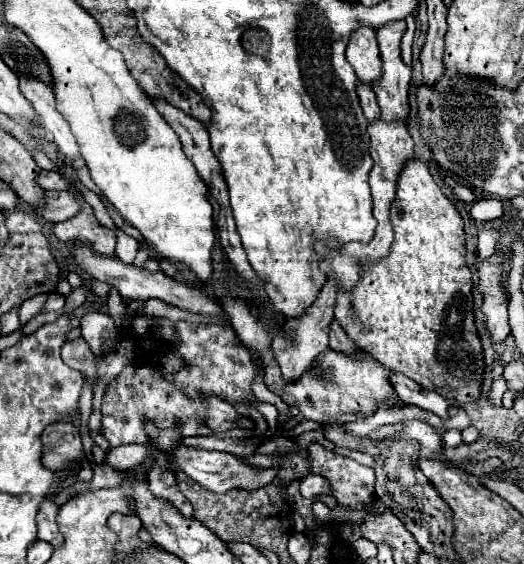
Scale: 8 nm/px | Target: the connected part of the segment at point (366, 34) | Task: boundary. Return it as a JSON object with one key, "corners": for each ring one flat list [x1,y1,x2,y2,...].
{"corners":[[361,24,351,32,347,44,347,60,355,68,361,82,373,84,381,76,381,58,375,40,375,30,369,24]]}

